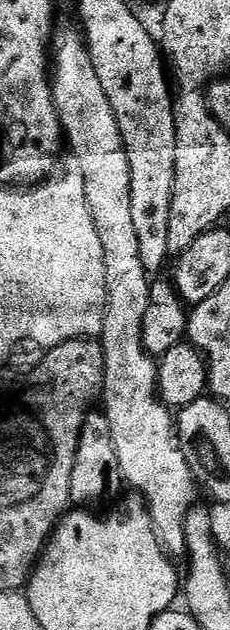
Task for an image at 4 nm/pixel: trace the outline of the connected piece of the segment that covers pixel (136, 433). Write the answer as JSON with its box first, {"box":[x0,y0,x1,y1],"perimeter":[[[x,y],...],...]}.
{"box":[50,29,200,560],"perimeter":[[[59,29],[52,39],[50,90],[54,93],[56,112],[65,141],[68,143],[69,153],[70,150],[74,153],[74,158],[78,161],[76,169],[84,176],[84,194],[88,196],[92,224],[96,224],[100,248],[104,248],[106,315],[102,321],[100,341],[106,368],[100,402],[101,405],[106,405],[104,413],[108,420],[108,428],[112,428],[112,444],[116,444],[118,473],[124,482],[134,489],[131,491],[137,492],[146,503],[162,549],[171,559],[178,560],[186,552],[184,524],[188,520],[188,512],[195,507],[194,497],[200,494],[200,487],[194,481],[194,473],[182,451],[175,415],[171,407],[158,396],[158,362],[155,355],[148,353],[144,348],[142,339],[144,316],[148,316],[148,308],[152,301],[152,286],[150,290],[152,278],[144,268],[144,260],[140,260],[140,239],[136,237],[136,227],[132,220],[132,176],[128,152],[124,148],[120,126],[116,124],[116,114],[112,112],[112,104],[108,104],[108,96],[104,96],[104,87],[96,77],[96,68],[92,68],[92,56],[86,47],[86,39],[77,29],[74,30]]]}

